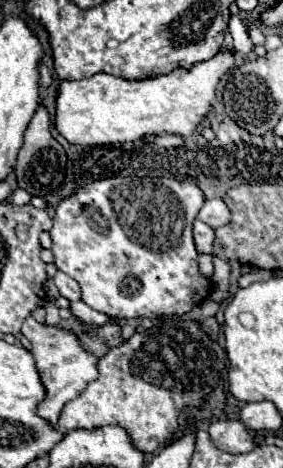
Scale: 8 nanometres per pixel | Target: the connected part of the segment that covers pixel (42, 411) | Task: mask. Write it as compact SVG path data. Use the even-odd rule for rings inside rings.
M33 317L25 319L21 333L33 345L31 353L35 357L41 381L43 381L43 385L47 389L47 397L39 405L39 415L45 417L51 425L55 425L57 419L59 419L59 415L61 415L63 405L67 401L75 399L87 387L89 381L93 381L93 379L99 377L99 371L97 371L99 357L95 357L93 353L89 353L81 345L79 335L75 331L71 331L71 329L59 329L59 327L51 327L51 325L41 325Z

